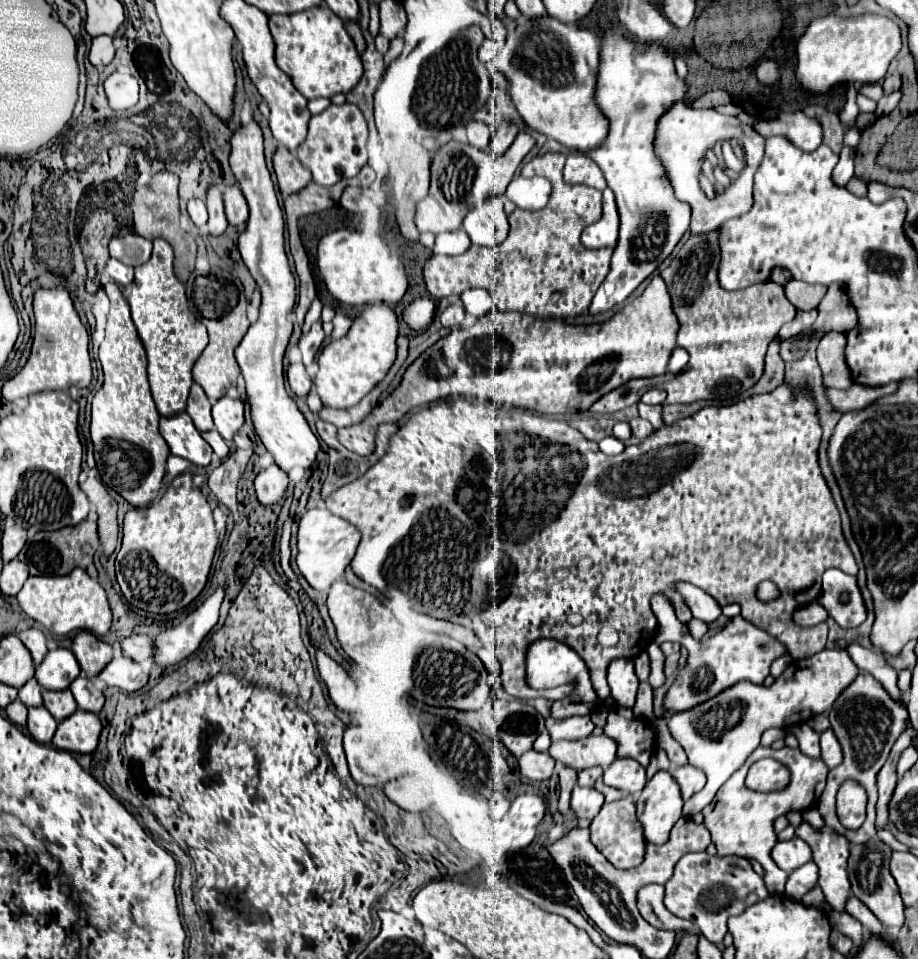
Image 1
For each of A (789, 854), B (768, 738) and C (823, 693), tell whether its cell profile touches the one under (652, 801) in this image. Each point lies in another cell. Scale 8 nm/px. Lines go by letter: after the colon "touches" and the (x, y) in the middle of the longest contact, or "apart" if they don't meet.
A: apart
B: apart
C: touches (682, 808)

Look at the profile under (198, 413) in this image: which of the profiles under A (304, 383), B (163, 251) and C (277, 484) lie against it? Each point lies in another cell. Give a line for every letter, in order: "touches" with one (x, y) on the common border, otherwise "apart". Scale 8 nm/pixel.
A: apart
B: touches (187, 398)
C: apart

